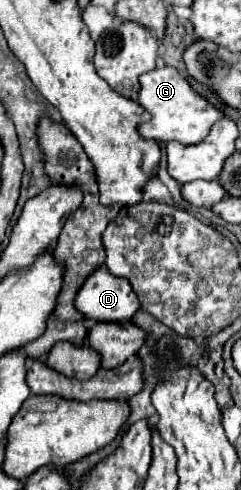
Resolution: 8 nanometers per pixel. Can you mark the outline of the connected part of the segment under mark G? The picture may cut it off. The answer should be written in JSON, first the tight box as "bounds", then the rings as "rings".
{"bounds":[138,66,222,144],"rings":[[[170,66],[156,68],[140,76],[138,102],[152,116],[150,122],[146,122],[144,126],[138,126],[138,134],[146,140],[156,140],[156,142],[176,140],[182,144],[198,144],[200,140],[206,138],[212,124],[222,118],[222,114],[210,102],[200,98],[192,90],[192,86],[178,74],[178,70]]]}

